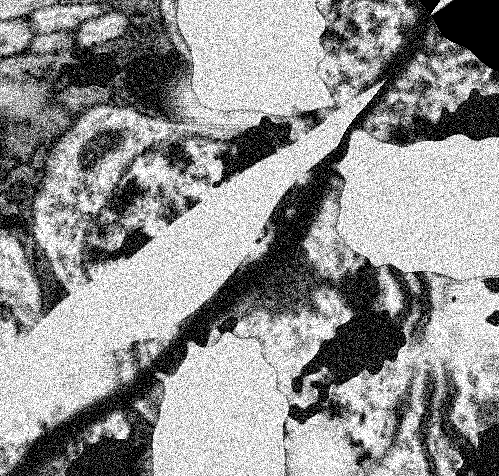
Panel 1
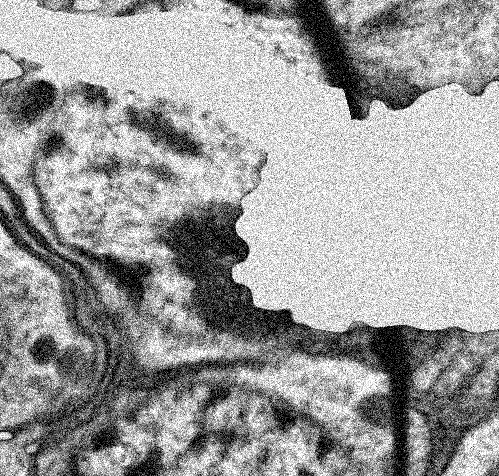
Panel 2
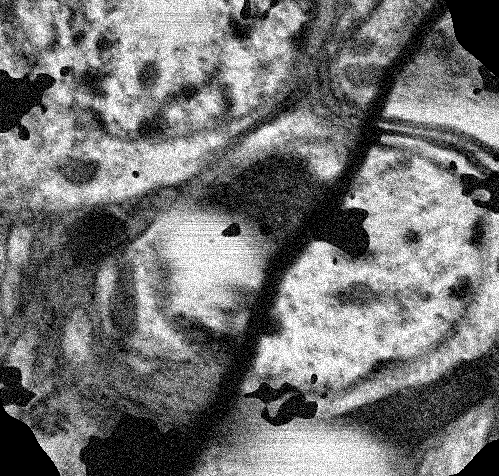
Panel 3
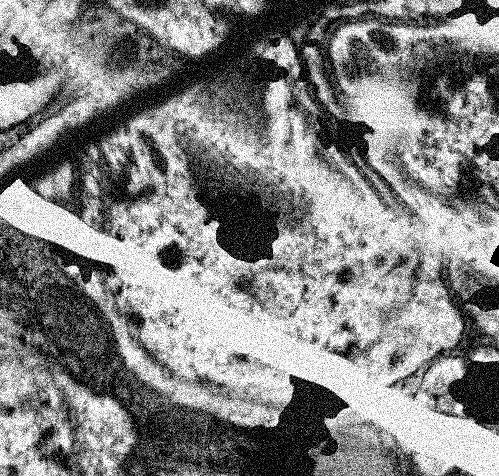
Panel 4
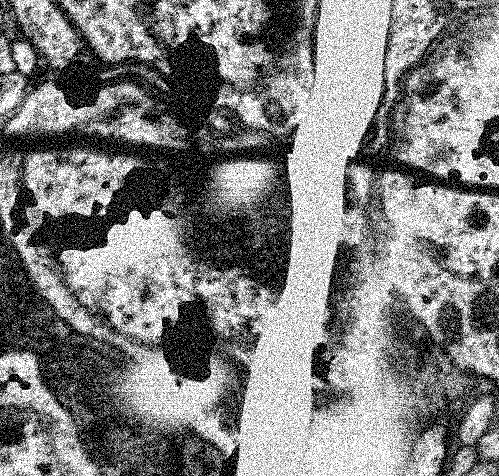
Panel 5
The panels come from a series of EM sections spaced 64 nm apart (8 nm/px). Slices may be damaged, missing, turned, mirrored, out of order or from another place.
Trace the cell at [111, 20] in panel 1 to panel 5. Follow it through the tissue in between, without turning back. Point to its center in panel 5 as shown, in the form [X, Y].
[475, 426]

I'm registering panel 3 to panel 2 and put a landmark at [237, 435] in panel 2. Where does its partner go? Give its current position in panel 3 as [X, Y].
[182, 96]

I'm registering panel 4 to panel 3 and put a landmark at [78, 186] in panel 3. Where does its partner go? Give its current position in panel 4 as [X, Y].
[132, 4]

